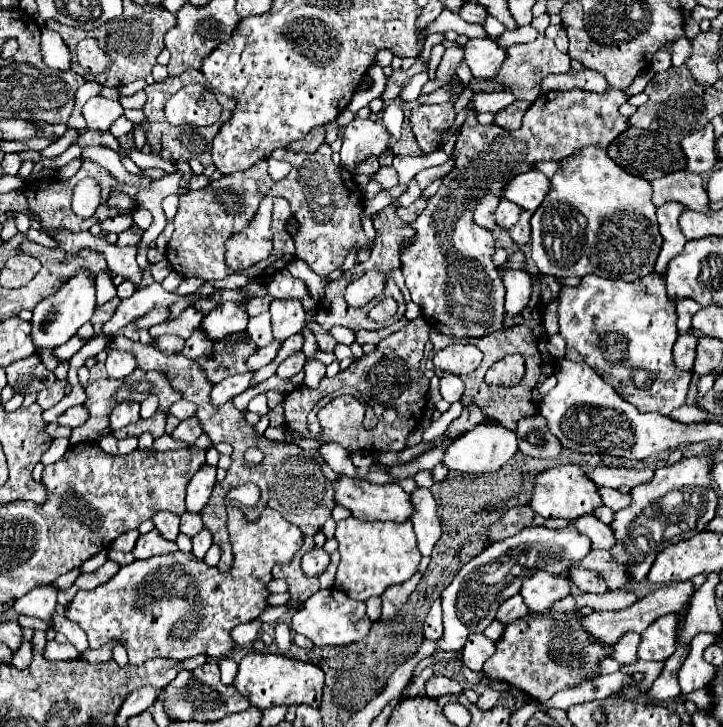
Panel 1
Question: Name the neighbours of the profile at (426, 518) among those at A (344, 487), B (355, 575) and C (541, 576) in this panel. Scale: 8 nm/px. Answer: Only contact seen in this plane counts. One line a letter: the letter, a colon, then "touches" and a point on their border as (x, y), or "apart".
A: touches (411, 505)
B: touches (415, 537)
C: apart

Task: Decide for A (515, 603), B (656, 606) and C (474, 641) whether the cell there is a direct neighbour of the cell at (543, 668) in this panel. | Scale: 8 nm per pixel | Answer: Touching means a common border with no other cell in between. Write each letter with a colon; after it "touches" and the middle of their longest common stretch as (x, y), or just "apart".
A: touches (516, 618)
B: touches (589, 635)
C: touches (489, 656)

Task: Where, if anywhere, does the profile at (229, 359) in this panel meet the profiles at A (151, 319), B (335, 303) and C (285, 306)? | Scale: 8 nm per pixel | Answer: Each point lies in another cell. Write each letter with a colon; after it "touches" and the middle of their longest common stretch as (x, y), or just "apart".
A: apart
B: apart
C: apart

